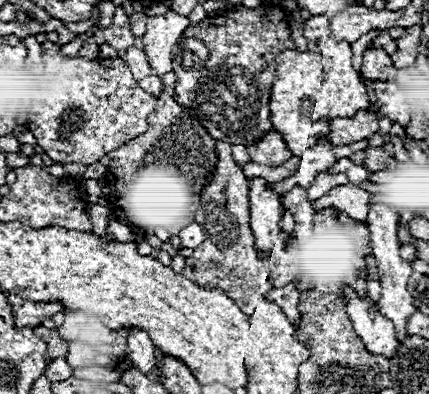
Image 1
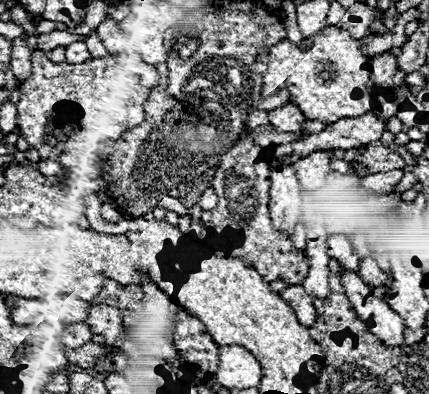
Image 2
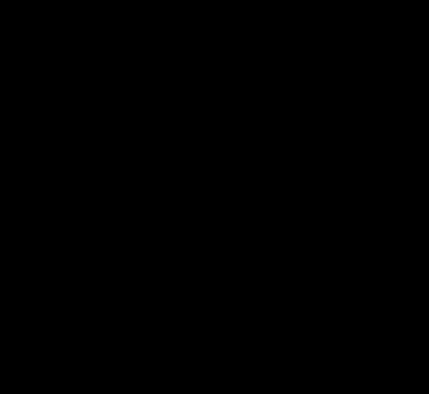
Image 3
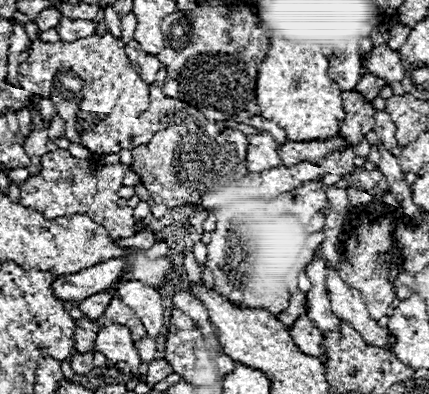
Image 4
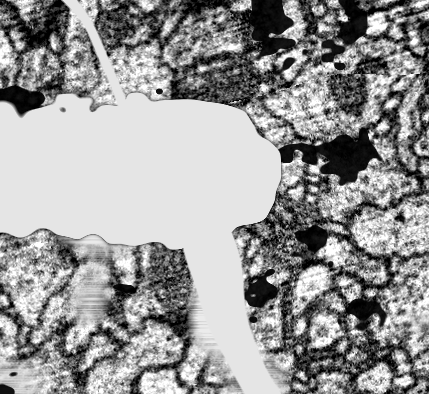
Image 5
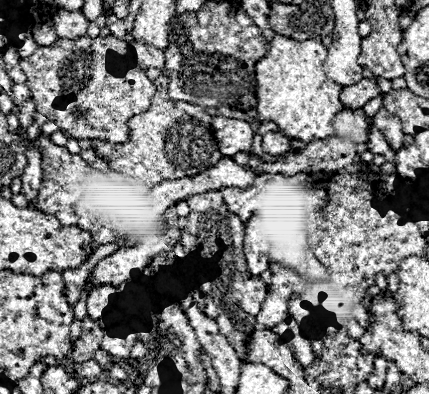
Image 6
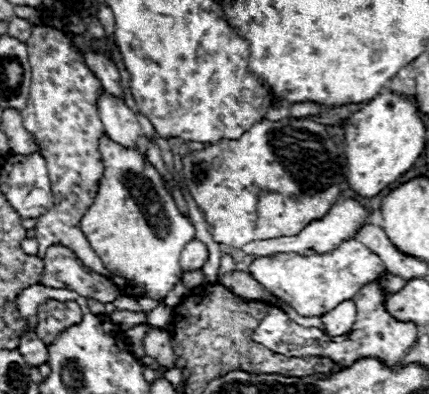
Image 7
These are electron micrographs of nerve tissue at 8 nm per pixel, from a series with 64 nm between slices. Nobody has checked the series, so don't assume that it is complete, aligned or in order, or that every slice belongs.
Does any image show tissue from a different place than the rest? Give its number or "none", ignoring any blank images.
7

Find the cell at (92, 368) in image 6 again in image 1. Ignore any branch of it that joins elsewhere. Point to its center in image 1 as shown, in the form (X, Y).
(58, 371)

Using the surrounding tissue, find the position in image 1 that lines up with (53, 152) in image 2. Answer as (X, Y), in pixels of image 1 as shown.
(64, 151)

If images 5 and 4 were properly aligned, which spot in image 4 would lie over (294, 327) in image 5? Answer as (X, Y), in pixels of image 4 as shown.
(151, 338)

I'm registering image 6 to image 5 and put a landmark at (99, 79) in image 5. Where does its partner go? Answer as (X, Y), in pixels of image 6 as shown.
(324, 68)

